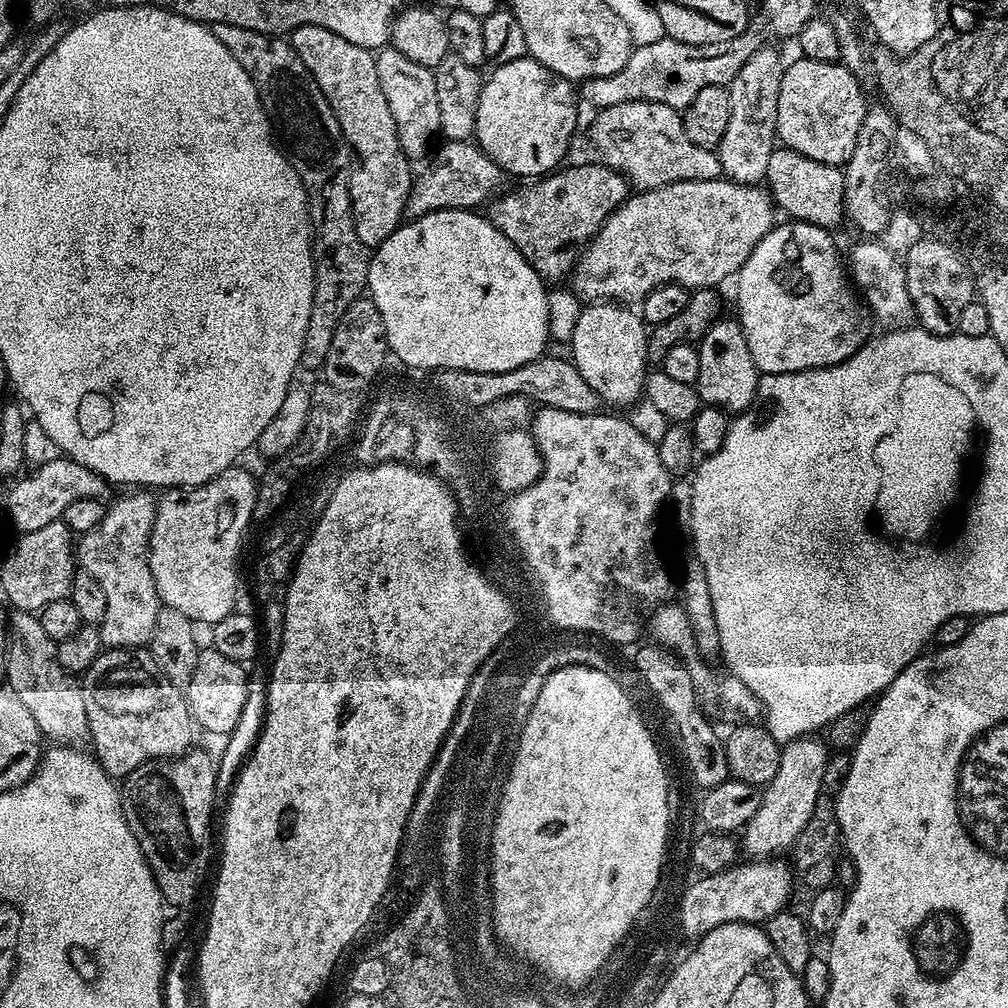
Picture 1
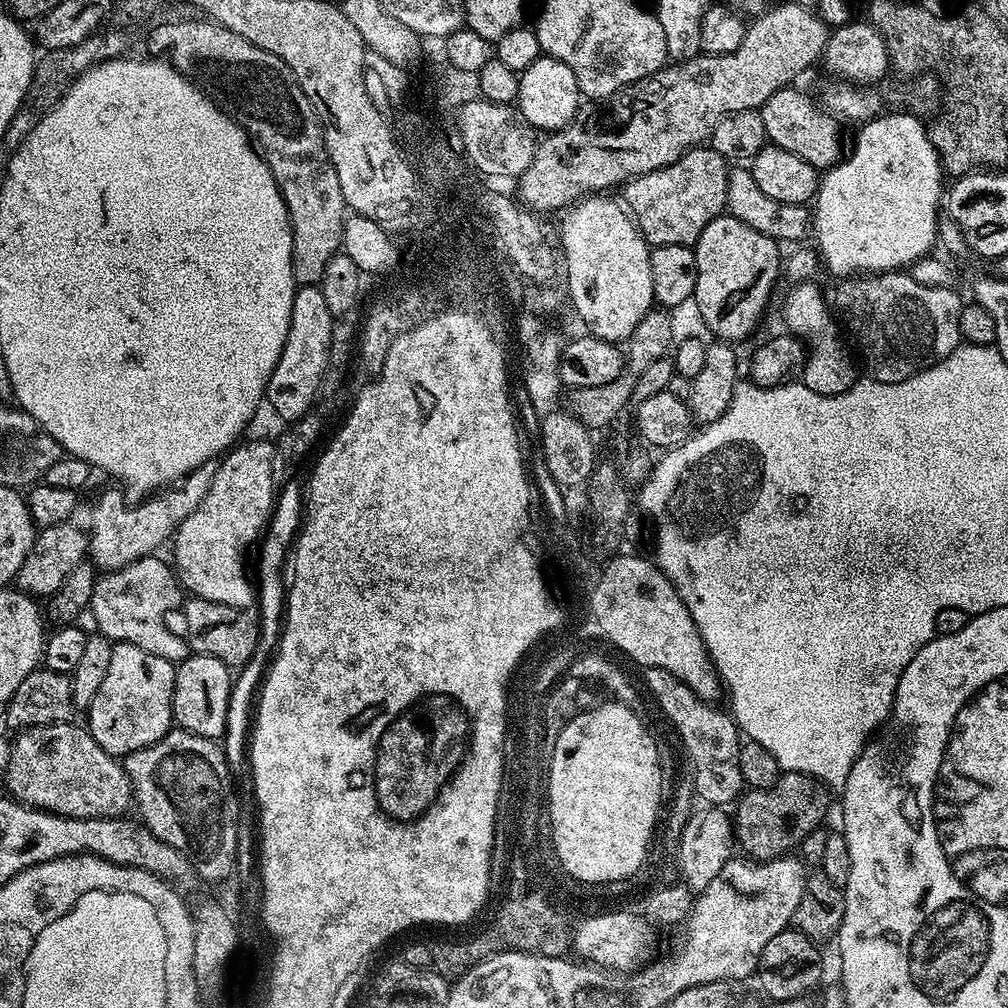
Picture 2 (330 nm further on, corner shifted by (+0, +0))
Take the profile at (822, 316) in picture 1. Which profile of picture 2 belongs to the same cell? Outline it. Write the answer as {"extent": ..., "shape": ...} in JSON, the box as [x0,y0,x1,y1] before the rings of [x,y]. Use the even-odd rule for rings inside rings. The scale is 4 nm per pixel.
{"extent":[784,282,858,397],"shape":[[[816,282],[797,284],[784,300],[784,324],[791,335],[806,342],[807,354],[800,380],[808,389],[824,397],[845,393],[856,384],[858,373],[838,333],[832,329],[832,320],[824,309],[824,296]]]}

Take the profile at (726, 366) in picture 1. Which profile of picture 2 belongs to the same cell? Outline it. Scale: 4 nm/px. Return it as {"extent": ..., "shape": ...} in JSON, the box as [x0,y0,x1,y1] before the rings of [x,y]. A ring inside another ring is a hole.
{"extent":[694,214,782,342],"shape":[[[727,214],[715,216],[708,223],[706,230],[696,239],[694,251],[696,254],[696,294],[694,305],[700,311],[700,320],[713,332],[715,339],[720,342],[737,342],[744,340],[756,328],[764,307],[768,304],[768,295],[776,284],[776,275],[779,277],[782,272],[781,245],[772,240],[766,234],[758,234],[754,226],[746,226],[738,218]]]}

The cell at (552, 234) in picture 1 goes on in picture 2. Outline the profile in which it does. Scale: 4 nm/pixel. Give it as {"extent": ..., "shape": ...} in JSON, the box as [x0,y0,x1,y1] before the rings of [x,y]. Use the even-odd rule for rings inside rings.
{"extent":[622,146,729,246],"shape":[[[697,146],[670,166],[628,181],[622,188],[623,203],[649,246],[692,246],[708,223],[725,211],[729,171],[729,165],[711,146]]]}

